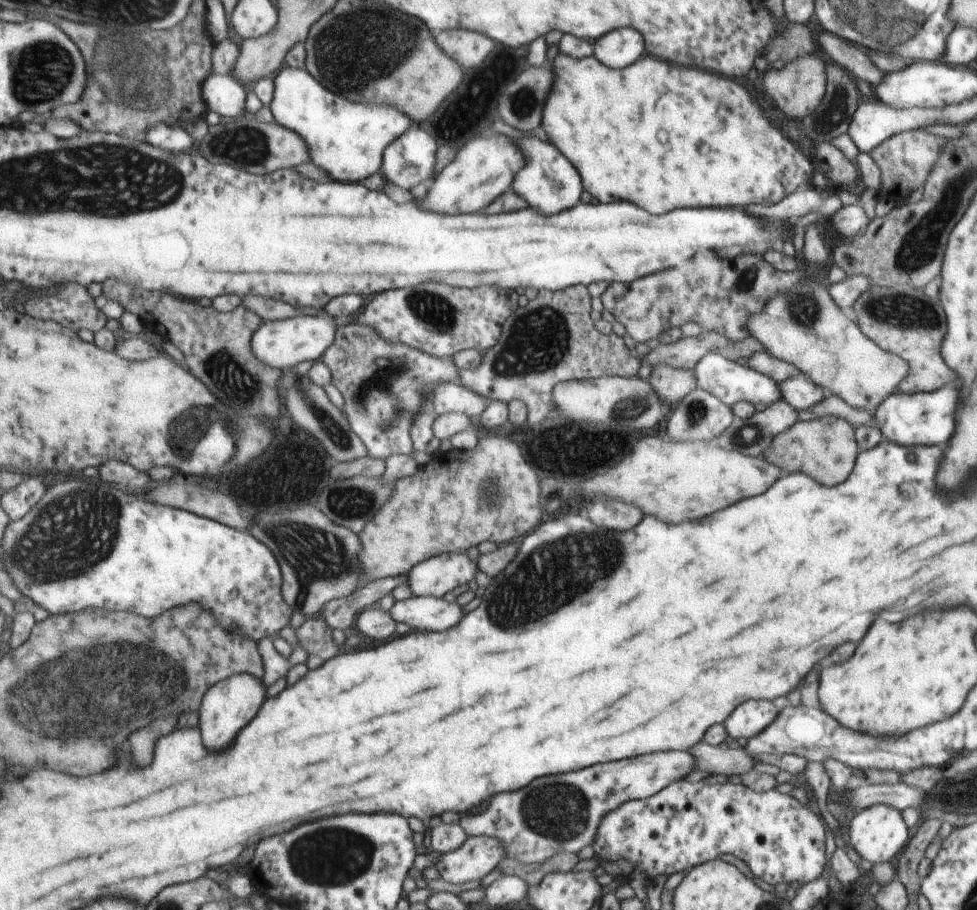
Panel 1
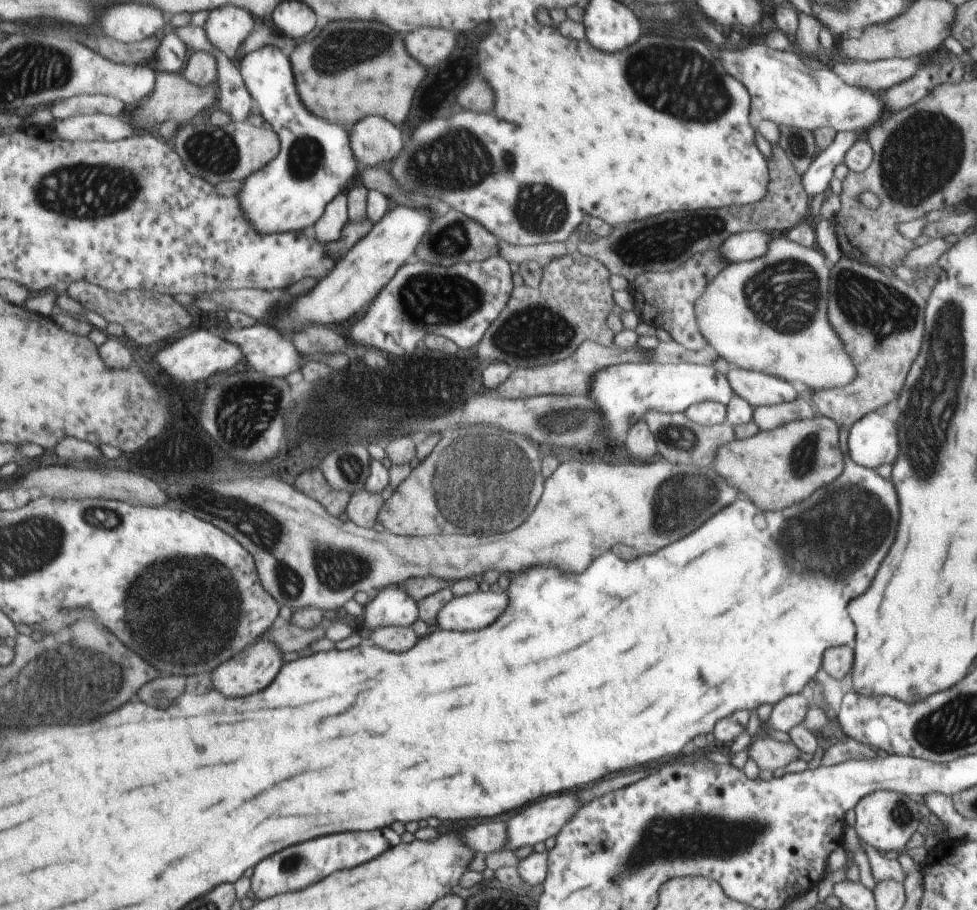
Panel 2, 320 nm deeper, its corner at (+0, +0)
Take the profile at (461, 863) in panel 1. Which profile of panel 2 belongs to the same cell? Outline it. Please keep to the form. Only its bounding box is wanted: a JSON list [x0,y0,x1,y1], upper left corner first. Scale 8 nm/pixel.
[504,794,582,850]

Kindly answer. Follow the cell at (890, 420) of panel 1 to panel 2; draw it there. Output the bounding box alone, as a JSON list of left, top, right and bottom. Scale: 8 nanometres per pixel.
[846,411,899,470]

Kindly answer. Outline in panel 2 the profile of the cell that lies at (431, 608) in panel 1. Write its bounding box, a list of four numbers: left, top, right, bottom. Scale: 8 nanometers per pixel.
[437,591,508,630]

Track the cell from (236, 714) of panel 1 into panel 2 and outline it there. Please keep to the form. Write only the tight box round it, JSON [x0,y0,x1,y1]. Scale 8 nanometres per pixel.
[211,639,284,696]

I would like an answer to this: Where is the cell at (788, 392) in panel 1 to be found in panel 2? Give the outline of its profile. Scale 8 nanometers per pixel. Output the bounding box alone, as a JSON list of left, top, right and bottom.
[725,367,797,408]

